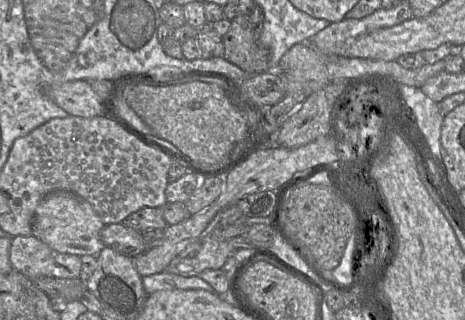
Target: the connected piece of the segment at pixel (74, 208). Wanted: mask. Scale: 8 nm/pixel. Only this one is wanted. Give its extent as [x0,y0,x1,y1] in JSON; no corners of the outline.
[33,191,105,256]

